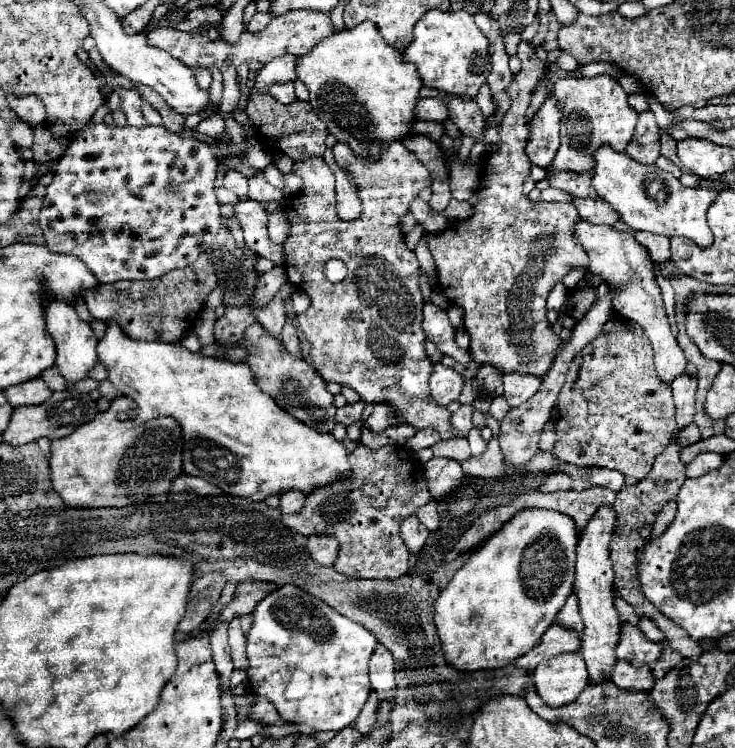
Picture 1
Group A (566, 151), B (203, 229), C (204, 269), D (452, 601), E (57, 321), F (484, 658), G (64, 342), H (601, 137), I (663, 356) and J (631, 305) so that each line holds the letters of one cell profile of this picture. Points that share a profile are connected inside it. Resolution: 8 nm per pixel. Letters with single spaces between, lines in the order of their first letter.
A H
B
C
D F
E G
I J

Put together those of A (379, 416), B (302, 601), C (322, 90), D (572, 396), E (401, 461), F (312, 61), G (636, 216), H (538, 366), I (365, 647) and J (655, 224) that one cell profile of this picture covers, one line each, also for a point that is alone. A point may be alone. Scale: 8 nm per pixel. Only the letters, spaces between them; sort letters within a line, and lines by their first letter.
A
B I
C F
D
E
G J
H

